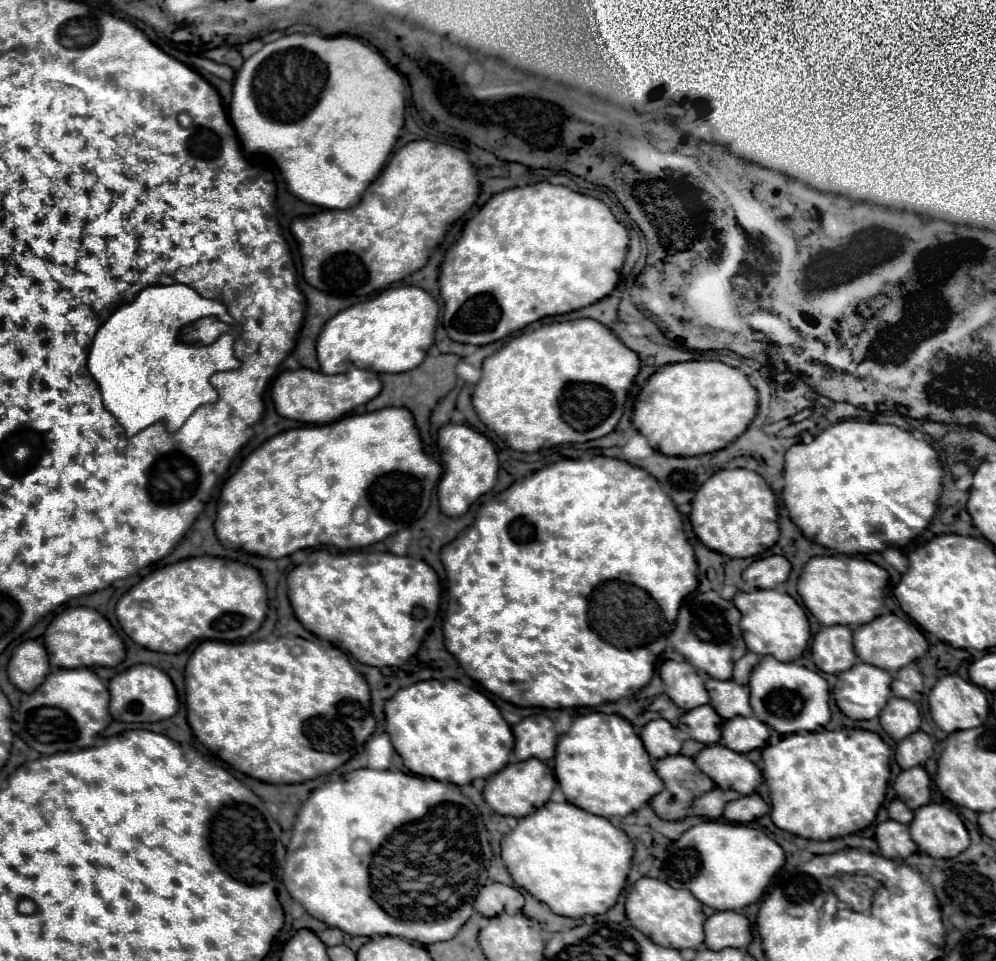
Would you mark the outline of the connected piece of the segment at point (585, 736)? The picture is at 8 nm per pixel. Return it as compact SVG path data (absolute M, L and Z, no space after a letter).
M605 713L573 719L569 731L557 743L555 777L569 803L601 817L625 817L647 805L663 789L663 781L655 775L651 757L631 723L619 715Z

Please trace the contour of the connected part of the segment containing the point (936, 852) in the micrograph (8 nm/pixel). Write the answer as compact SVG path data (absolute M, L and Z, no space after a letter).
M929 803L919 807L909 831L919 851L937 859L957 857L969 847L969 833L963 821L945 805Z

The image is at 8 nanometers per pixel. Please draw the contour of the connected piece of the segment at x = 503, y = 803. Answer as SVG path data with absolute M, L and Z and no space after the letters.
M527 759L527 761L507 765L495 777L491 777L485 783L483 797L493 807L493 811L497 811L499 815L511 815L511 817L521 819L521 817L537 811L539 807L543 807L549 801L549 795L553 789L555 789L555 777L553 777L551 769L539 759Z

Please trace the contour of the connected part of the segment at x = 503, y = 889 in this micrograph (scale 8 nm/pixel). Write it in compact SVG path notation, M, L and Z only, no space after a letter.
M489 883L479 891L473 907L485 917L495 917L501 913L513 915L523 909L523 895L515 887L507 887L503 883Z

